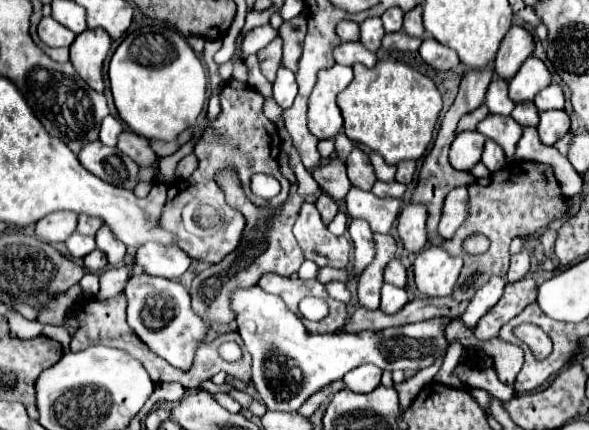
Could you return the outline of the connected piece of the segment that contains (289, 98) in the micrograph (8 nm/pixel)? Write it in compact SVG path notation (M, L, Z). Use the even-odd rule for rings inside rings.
M281 67L277 71L277 79L273 83L273 95L275 95L275 101L279 107L283 107L283 109L291 107L291 103L297 95L297 81L289 69Z

